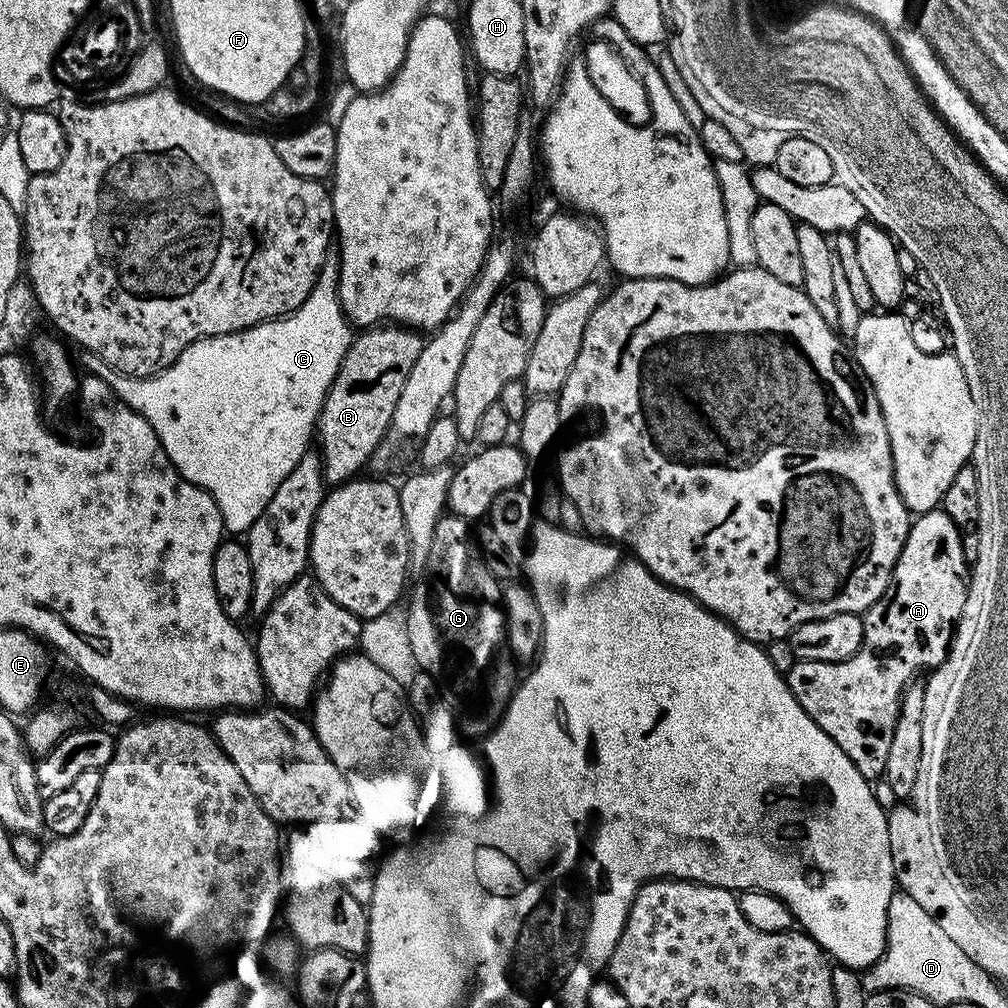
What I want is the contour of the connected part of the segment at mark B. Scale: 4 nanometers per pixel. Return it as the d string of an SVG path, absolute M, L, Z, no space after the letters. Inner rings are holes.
M395 322L365 328L353 339L326 394L318 421L318 451L324 459L325 485L344 484L363 473L360 471L384 441L402 386L406 386L406 378L414 370L414 362L418 362L425 343L419 331Z

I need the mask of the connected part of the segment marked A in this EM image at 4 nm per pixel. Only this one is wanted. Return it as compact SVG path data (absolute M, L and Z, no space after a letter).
M924 510L921 516L911 521L908 537L902 546L902 554L898 558L898 562L892 571L890 582L886 586L886 590L882 594L882 598L878 598L868 607L867 612L863 613L864 621L864 641L862 646L848 660L843 660L837 664L830 662L810 662L809 660L797 660L796 665L786 673L788 689L794 694L796 701L802 706L802 710L806 710L806 714L810 718L814 718L814 722L826 734L830 734L830 738L834 738L834 742L838 742L838 746L847 756L852 759L854 766L858 766L858 770L870 782L876 782L883 777L886 770L886 758L890 754L890 738L894 738L894 726L900 717L900 702L904 695L905 688L913 683L915 672L925 670L933 670L939 667L945 659L950 656L950 645L954 640L954 625L964 614L966 606L966 598L968 597L968 581L970 575L970 560L964 557L964 540L960 537L962 532L961 525L955 524L950 517L942 510Z

